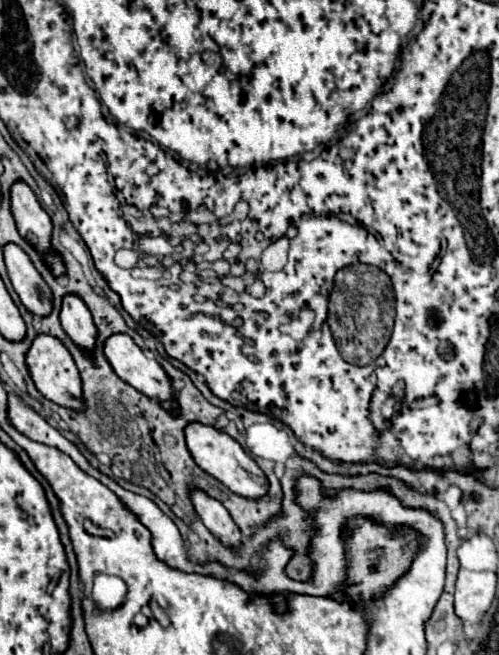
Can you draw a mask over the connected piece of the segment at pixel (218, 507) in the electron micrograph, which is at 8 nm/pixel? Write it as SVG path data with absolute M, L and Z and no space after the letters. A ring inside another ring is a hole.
M192 489L190 491L190 499L192 505L198 513L198 517L202 519L202 523L224 543L224 545L238 545L242 539L240 529L236 527L236 523L230 519L230 513L224 509L224 505L220 501L216 501L214 497L206 495L200 489Z

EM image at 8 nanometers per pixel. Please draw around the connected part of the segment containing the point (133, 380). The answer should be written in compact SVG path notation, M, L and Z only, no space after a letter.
M114 333L114 335L110 335L110 337L104 341L104 357L108 359L108 363L112 365L114 373L116 373L122 381L126 381L128 385L132 385L134 389L142 391L142 393L148 395L148 397L158 399L166 409L170 409L170 411L174 411L174 413L178 411L178 407L176 407L176 403L174 403L174 389L172 389L172 383L170 383L168 375L166 375L164 369L158 365L156 359L148 359L148 357L142 353L142 349L132 341L130 335L126 335L126 333Z

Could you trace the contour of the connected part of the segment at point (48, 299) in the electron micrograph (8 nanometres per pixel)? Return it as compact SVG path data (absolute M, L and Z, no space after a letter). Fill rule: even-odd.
M6 243L4 261L12 287L18 293L22 305L34 315L48 315L52 309L52 291L32 265L30 257L16 243Z

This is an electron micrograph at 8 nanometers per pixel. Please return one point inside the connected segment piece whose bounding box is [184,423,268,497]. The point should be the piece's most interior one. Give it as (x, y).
(216, 452)

